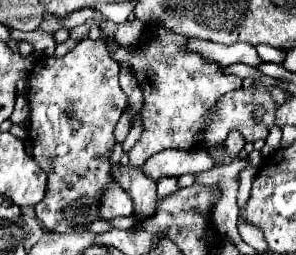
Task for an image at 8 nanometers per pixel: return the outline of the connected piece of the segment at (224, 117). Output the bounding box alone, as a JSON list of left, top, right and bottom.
[205,89,277,145]

